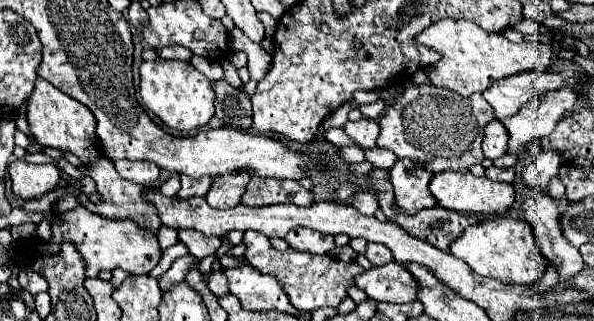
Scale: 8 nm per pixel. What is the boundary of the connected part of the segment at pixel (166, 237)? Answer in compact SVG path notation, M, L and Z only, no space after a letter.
M162 225L157 235L160 249L162 252L165 251L172 244L178 241L178 231L169 227Z

